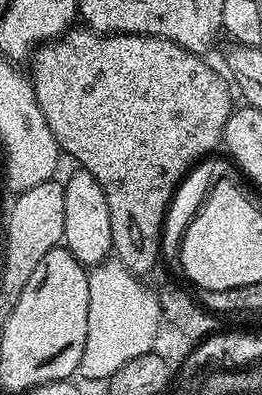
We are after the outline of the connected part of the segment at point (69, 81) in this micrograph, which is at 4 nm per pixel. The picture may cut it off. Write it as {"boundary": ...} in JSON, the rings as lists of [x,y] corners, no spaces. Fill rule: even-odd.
{"boundary":[[[76,26],[64,33],[58,40],[41,44],[31,57],[32,72],[30,79],[36,95],[38,106],[46,118],[46,126],[50,126],[50,134],[54,134],[56,145],[65,157],[73,156],[83,171],[94,174],[98,178],[98,186],[106,194],[106,206],[110,206],[110,230],[112,231],[112,252],[121,260],[135,276],[147,277],[147,272],[156,268],[160,260],[160,239],[164,236],[164,219],[168,216],[168,203],[176,192],[176,187],[184,180],[184,175],[195,166],[196,160],[203,158],[207,152],[212,152],[223,141],[224,127],[234,111],[232,92],[229,81],[219,76],[203,55],[186,50],[169,40],[157,36],[126,36],[123,34],[105,34],[93,32],[87,26]]]}

